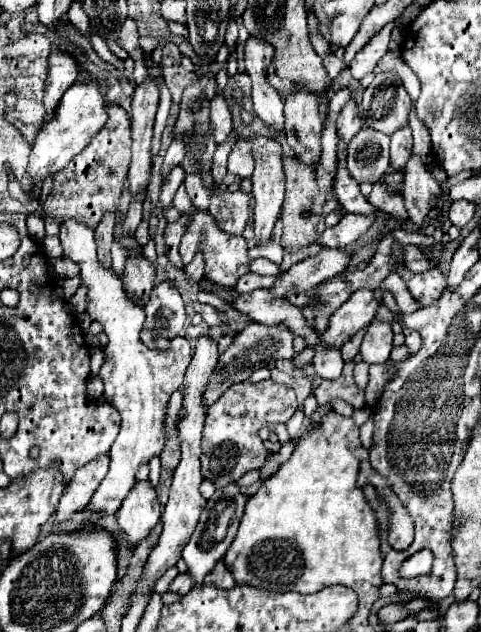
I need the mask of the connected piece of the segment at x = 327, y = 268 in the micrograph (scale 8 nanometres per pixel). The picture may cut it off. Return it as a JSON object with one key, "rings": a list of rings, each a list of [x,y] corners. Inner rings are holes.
{"rings":[[[320,249],[314,257],[306,257],[298,263],[294,263],[288,271],[282,271],[278,275],[278,285],[270,289],[274,297],[284,297],[286,289],[294,285],[294,289],[310,289],[324,279],[330,279],[338,273],[344,271],[348,265],[350,253],[340,251],[340,249]]]}

